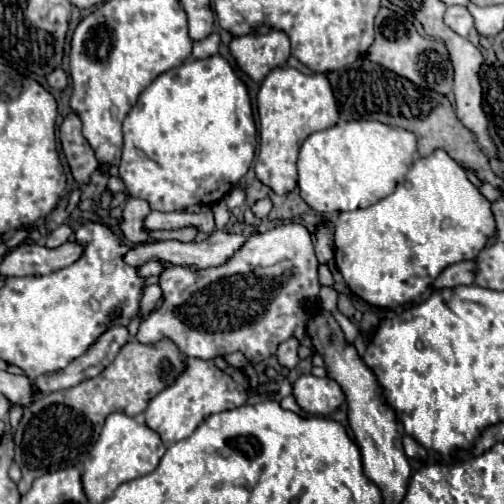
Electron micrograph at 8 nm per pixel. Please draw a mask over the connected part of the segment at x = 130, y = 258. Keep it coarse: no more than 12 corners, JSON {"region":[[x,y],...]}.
{"region":[[224,231],[202,243],[142,243],[128,265],[150,259],[216,267],[240,251],[246,237]]}

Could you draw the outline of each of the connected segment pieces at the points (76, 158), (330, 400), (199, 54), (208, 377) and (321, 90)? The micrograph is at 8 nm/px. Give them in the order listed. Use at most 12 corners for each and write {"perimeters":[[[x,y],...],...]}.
{"perimeters":[[[72,113],[60,141],[76,183],[88,185],[98,159]],[[300,375],[296,403],[312,415],[328,415],[344,401],[334,379]],[[210,33],[202,41],[194,41],[194,59],[218,53],[220,35]],[[222,355],[186,357],[184,373],[146,409],[164,443],[208,415],[244,405],[244,371]],[[272,69],[256,177],[284,195],[304,139],[338,121],[324,73]]]}

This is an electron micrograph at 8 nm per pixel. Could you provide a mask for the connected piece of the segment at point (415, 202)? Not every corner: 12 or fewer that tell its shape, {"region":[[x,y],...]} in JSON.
{"region":[[446,151],[336,221],[350,293],[396,309],[496,235]]}

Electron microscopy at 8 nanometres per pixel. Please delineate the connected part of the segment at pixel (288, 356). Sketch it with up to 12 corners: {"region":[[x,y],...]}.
{"region":[[298,339],[278,345],[278,363],[294,369],[298,363]]}

